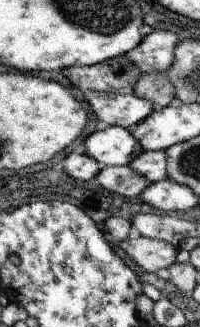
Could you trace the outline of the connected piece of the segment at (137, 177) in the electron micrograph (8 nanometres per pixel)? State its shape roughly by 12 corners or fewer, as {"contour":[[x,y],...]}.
{"contour":[[109,165],[93,180],[121,196],[139,196],[151,182],[129,165]]}

